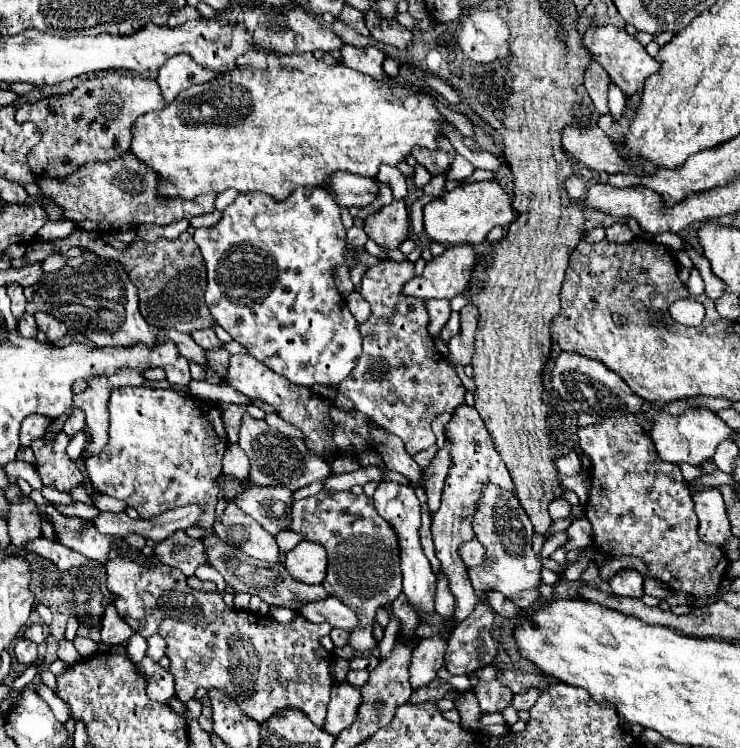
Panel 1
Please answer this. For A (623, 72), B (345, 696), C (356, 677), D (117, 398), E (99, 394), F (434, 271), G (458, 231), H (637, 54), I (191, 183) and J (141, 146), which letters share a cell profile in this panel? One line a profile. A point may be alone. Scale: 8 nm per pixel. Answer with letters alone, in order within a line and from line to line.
A H
B
C
D
E
F
G
I J

